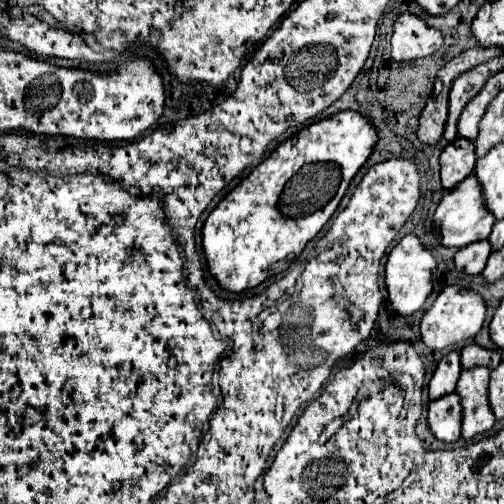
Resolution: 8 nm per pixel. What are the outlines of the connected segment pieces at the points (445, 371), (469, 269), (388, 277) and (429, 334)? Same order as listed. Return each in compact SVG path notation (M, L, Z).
M449 352L435 368L433 378L429 382L429 398L437 400L441 396L447 396L455 392L457 378L461 374L461 362L459 362L459 352Z
M487 240L459 248L455 252L455 268L457 272L465 272L465 274L481 274L489 254L491 254L491 244Z
M407 234L391 250L385 264L385 286L389 294L389 304L401 316L411 316L423 308L425 300L433 290L433 268L437 268L435 258L421 246L415 234Z
M447 286L441 290L433 306L425 312L421 320L421 340L431 350L443 350L457 342L465 342L473 338L485 322L485 300L461 286Z

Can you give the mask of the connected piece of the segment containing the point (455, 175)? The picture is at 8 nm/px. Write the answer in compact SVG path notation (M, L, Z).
M455 138L447 144L439 156L441 162L441 184L445 190L457 186L475 168L475 146L471 140Z

